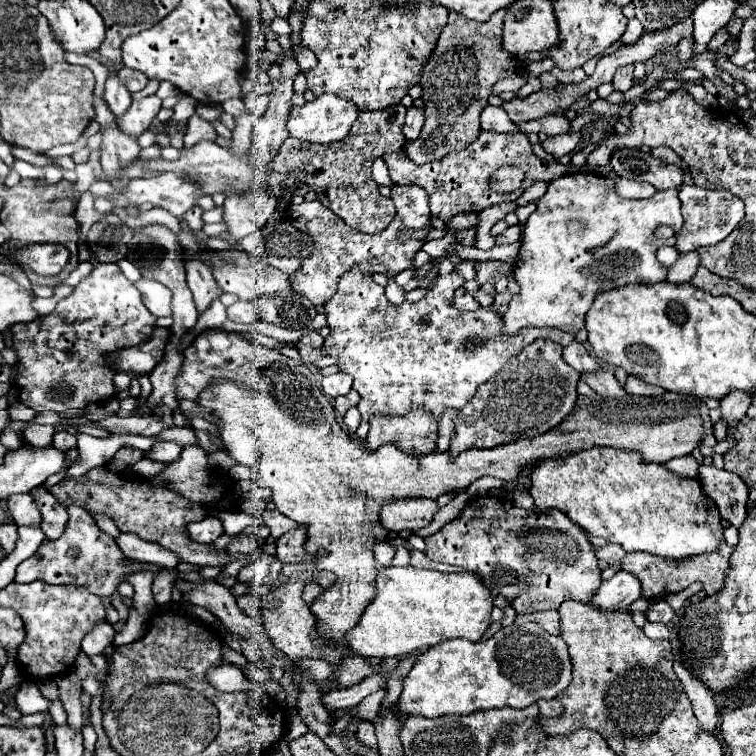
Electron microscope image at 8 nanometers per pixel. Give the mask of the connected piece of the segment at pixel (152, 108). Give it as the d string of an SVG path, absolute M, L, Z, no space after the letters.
M157 95L133 101L127 112L117 119L117 125L129 137L137 138L151 127L159 109L161 109L161 99Z

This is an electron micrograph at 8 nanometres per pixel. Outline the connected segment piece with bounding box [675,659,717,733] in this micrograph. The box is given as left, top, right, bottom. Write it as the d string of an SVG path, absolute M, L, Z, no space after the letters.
M675 659L675 675L683 683L683 689L693 703L693 711L695 717L701 721L701 729L713 733L717 729L717 705L713 701L713 693L705 687L699 677L689 673L681 659Z

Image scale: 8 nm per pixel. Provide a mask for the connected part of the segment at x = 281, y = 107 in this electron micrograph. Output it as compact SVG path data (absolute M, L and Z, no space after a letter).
M291 49L291 53L287 55L287 59L281 61L281 79L271 81L273 93L269 95L269 109L265 111L265 115L263 115L263 117L257 121L257 125L255 125L255 143L253 143L253 145L257 145L257 149L267 147L267 149L275 149L275 151L277 151L277 147L289 137L287 117L289 117L289 111L291 111L293 81L295 81L295 77L297 77L299 71L301 71L301 69L299 69L299 63L295 61L295 53L293 53L293 49Z

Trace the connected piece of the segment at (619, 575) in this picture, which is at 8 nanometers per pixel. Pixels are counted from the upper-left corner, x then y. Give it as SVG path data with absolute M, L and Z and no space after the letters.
M617 571L611 579L603 581L593 597L593 605L603 611L625 611L633 601L641 597L641 581L633 573Z

